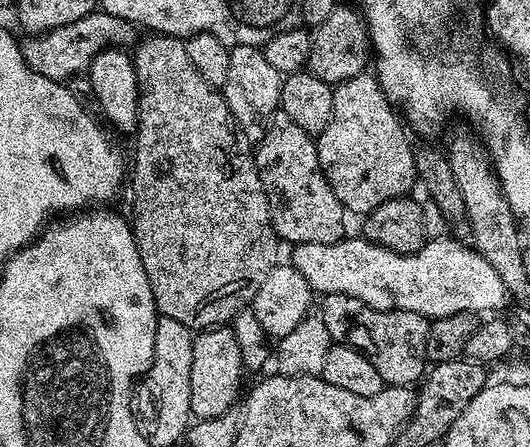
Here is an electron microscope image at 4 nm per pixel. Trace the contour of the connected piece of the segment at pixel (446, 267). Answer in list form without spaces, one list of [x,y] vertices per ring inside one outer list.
[[[364,236],[352,237],[335,243],[303,243],[292,246],[291,264],[297,268],[299,275],[303,275],[303,279],[307,279],[314,294],[351,295],[376,309],[415,311],[430,319],[456,313],[485,315],[484,313],[488,309],[497,309],[504,301],[507,301],[503,279],[499,279],[499,275],[495,275],[495,267],[491,267],[491,263],[487,263],[487,259],[483,259],[476,248],[470,247],[468,244],[465,246],[460,245],[457,241],[429,239],[417,253],[396,253],[387,247],[373,245],[366,241]]]

